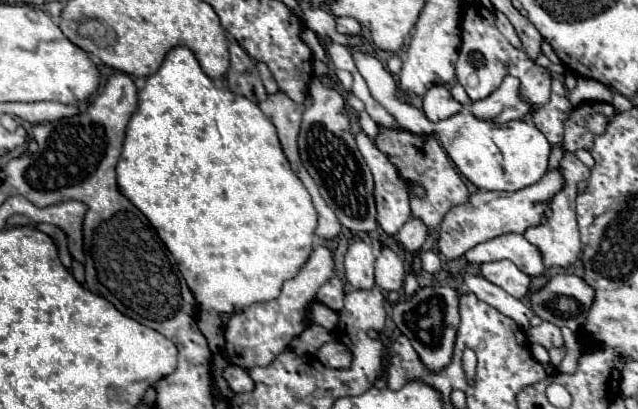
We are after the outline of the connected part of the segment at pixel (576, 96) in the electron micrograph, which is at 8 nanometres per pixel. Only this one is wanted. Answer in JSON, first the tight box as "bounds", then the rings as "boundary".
{"bounds":[569,79,613,107],"boundary":[[[577,79],[577,87],[569,93],[569,101],[573,107],[577,107],[581,101],[607,101],[611,103],[613,93],[607,85],[593,81],[593,79]]]}

